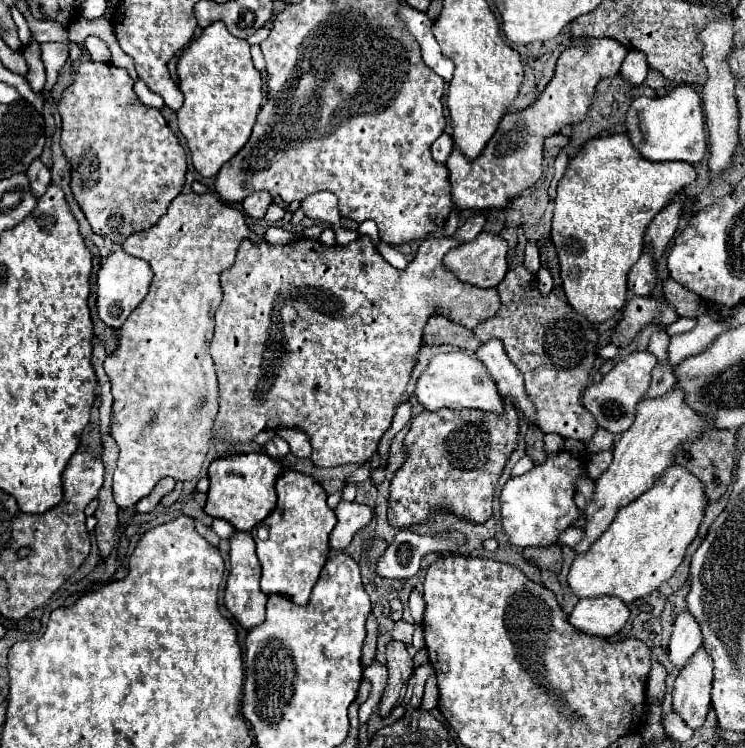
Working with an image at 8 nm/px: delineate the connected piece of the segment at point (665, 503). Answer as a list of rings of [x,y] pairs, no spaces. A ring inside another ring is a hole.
[[[677,463],[671,465],[669,471],[665,471],[665,475],[649,491],[645,491],[633,503],[619,509],[613,523],[609,525],[609,529],[593,543],[593,547],[585,555],[575,557],[575,561],[569,569],[569,575],[567,575],[569,587],[573,589],[573,593],[577,597],[609,595],[609,597],[619,597],[625,603],[631,603],[643,595],[653,593],[681,565],[687,547],[691,545],[691,541],[695,539],[695,535],[699,531],[705,509],[707,509],[705,485],[701,481],[697,481],[697,477],[691,471],[687,471],[685,467],[681,467]]]

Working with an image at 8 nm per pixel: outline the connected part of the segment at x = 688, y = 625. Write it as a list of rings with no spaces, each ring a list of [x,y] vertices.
[[[683,611],[673,621],[673,633],[669,639],[669,659],[675,663],[677,669],[681,669],[689,657],[701,647],[703,637],[699,623],[689,611]]]

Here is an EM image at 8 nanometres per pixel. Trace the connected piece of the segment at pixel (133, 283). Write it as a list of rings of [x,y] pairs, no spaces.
[[[123,249],[113,251],[99,267],[97,271],[97,279],[95,279],[95,291],[97,291],[97,311],[99,311],[99,319],[117,329],[125,323],[125,319],[131,315],[131,311],[145,299],[149,283],[151,283],[153,271],[149,267],[147,261],[139,259],[139,257],[131,257],[127,255]]]

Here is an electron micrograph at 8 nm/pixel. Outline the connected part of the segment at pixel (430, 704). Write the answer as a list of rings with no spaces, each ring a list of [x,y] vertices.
[[[432,674],[426,681],[424,687],[423,701],[421,708],[426,711],[430,711],[438,707],[439,694],[436,681],[436,675]]]

